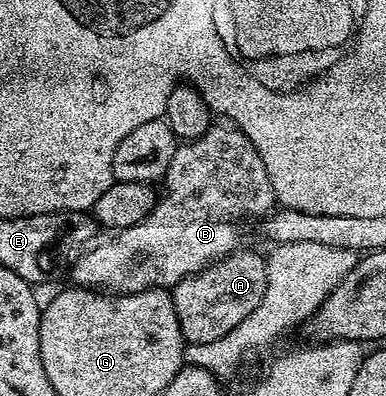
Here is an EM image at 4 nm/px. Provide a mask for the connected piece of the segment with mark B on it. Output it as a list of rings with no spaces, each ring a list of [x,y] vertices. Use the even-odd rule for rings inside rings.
[[[214,122],[209,125],[203,138],[195,138],[178,143],[175,158],[167,166],[163,177],[163,191],[157,197],[155,210],[143,222],[122,232],[113,232],[110,240],[94,243],[86,247],[72,261],[72,283],[82,288],[104,290],[110,294],[126,296],[132,292],[142,292],[148,288],[171,290],[183,278],[194,276],[209,264],[223,260],[238,251],[237,224],[248,216],[264,218],[274,211],[275,197],[271,178],[267,178],[267,166],[259,158],[259,150],[251,146],[251,138],[228,122]]]

